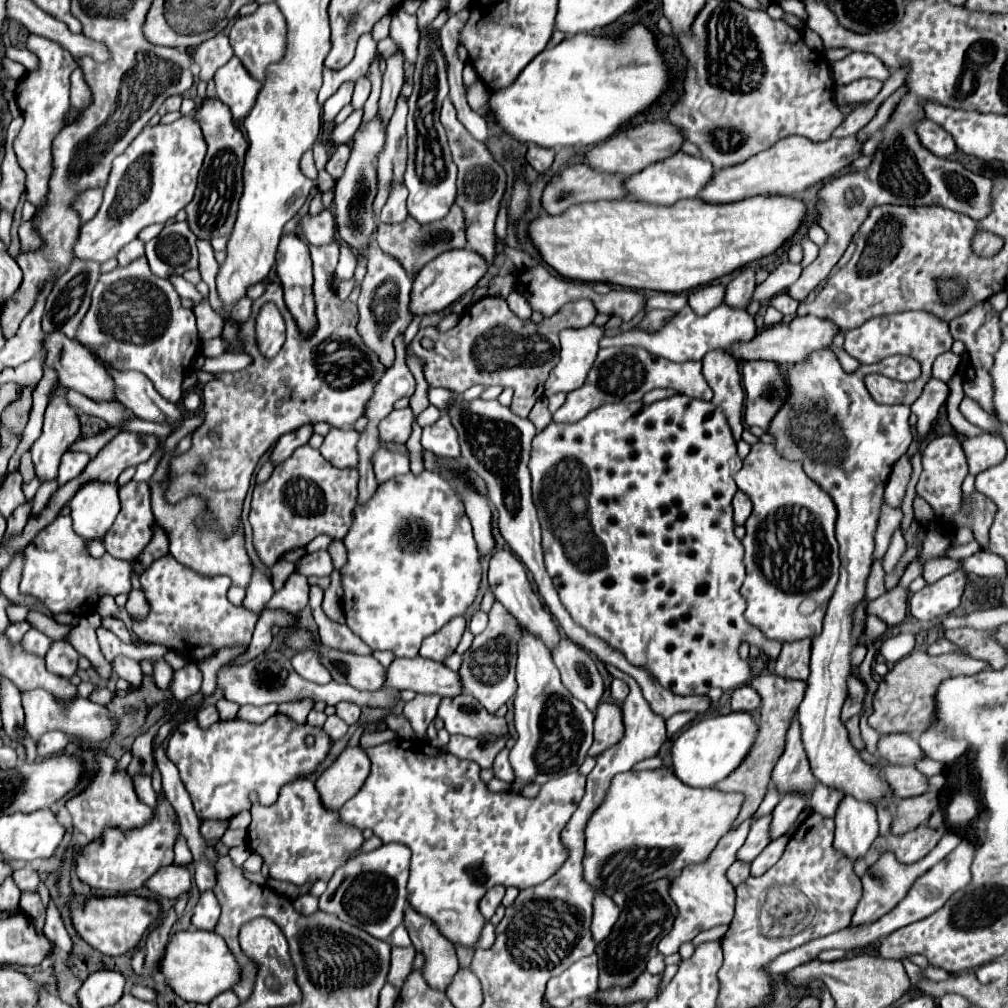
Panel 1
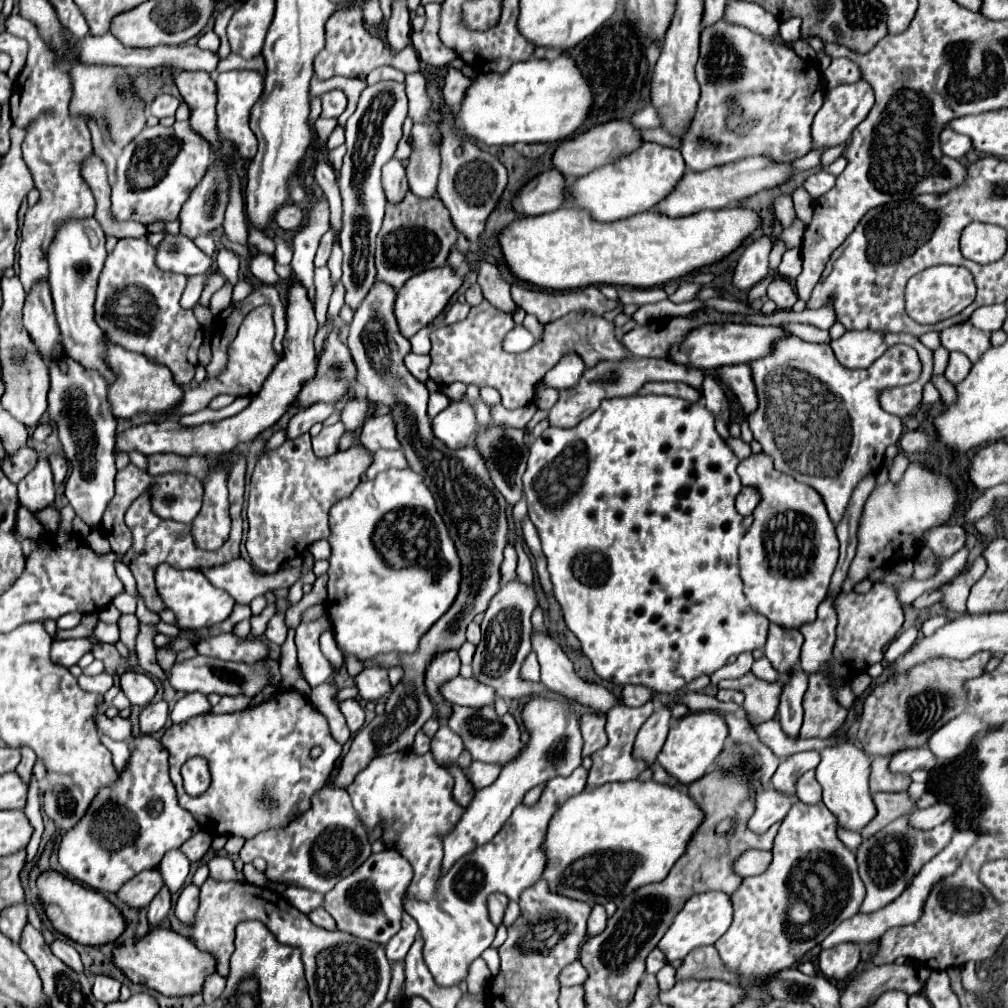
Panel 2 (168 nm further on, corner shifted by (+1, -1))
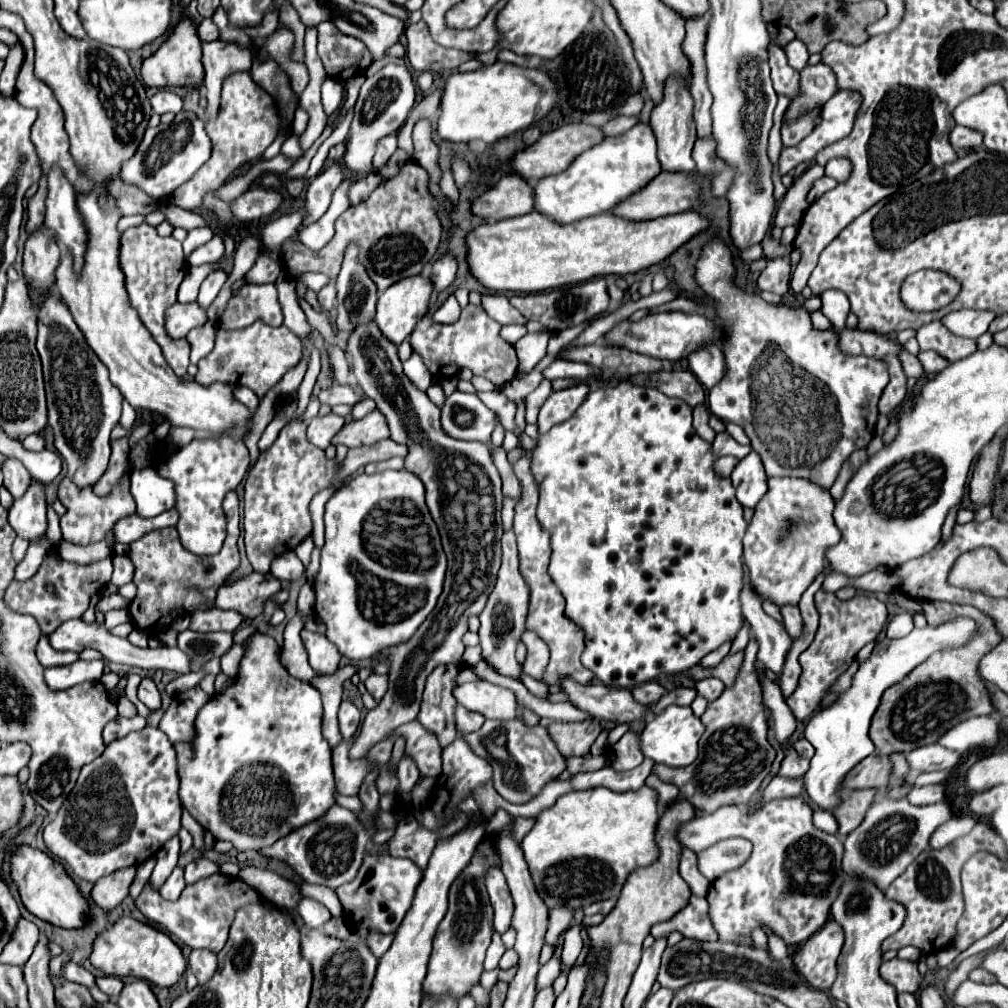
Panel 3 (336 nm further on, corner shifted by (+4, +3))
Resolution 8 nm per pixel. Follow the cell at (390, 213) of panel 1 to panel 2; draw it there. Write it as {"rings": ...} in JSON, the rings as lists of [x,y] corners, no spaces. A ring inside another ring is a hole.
{"rings":[[[392,158],[382,166],[382,188],[386,192],[388,202],[400,202],[408,190],[406,170],[400,160]]]}

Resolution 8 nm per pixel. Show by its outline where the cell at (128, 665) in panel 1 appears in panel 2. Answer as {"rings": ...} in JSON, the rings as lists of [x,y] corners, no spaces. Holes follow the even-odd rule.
{"rings":[[[126,672],[120,676],[120,686],[132,706],[148,706],[156,696],[156,684],[142,672]]]}

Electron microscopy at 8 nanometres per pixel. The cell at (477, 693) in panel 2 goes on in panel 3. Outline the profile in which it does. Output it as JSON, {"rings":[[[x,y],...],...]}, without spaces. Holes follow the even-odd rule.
{"rings":[[[485,680],[459,684],[457,688],[453,688],[453,696],[461,706],[473,712],[481,712],[485,718],[511,720],[517,716],[515,694]]]}

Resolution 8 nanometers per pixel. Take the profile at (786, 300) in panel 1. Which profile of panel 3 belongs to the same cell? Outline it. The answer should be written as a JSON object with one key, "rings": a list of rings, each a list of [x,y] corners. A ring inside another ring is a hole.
{"rings":[[[783,256],[783,258],[769,260],[769,264],[761,272],[757,284],[761,290],[769,290],[769,292],[775,292],[779,296],[785,296],[789,292],[789,280],[791,280],[789,256]]]}

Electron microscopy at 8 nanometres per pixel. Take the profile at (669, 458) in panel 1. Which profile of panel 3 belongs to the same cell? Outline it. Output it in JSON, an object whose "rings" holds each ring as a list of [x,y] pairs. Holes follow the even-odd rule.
{"rings":[[[623,382],[615,388],[595,388],[587,396],[585,404],[575,412],[573,418],[553,426],[547,434],[537,438],[537,446],[531,452],[531,472],[539,486],[539,506],[537,520],[547,528],[551,536],[551,564],[549,576],[555,586],[563,592],[567,602],[565,616],[583,628],[585,652],[581,656],[583,664],[607,686],[633,688],[635,684],[651,682],[661,676],[679,674],[695,664],[723,642],[733,642],[741,630],[745,616],[741,610],[741,592],[745,586],[745,570],[741,564],[741,540],[747,528],[743,518],[743,506],[737,504],[733,484],[729,478],[717,476],[713,464],[717,456],[709,452],[709,442],[701,440],[693,428],[693,408],[681,398],[669,398],[655,388],[641,388]]]}

